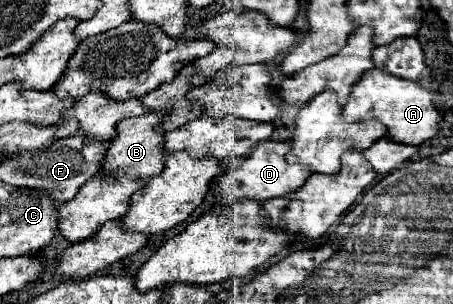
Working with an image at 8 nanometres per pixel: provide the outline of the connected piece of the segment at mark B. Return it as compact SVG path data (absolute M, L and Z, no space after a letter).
M148 112L136 118L126 118L118 124L118 136L112 140L110 150L104 160L104 170L116 176L130 176L130 178L150 178L162 172L164 158L166 158L166 148L164 148L164 132L156 130L158 124L162 124L166 112Z

